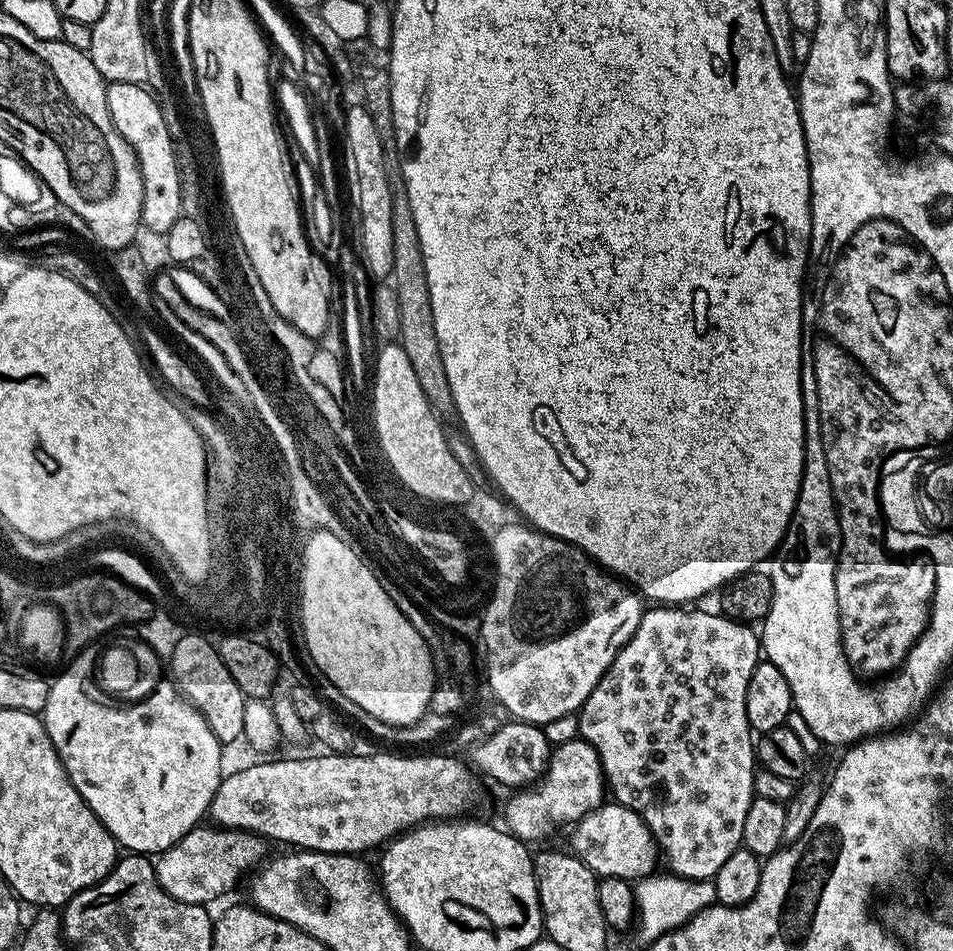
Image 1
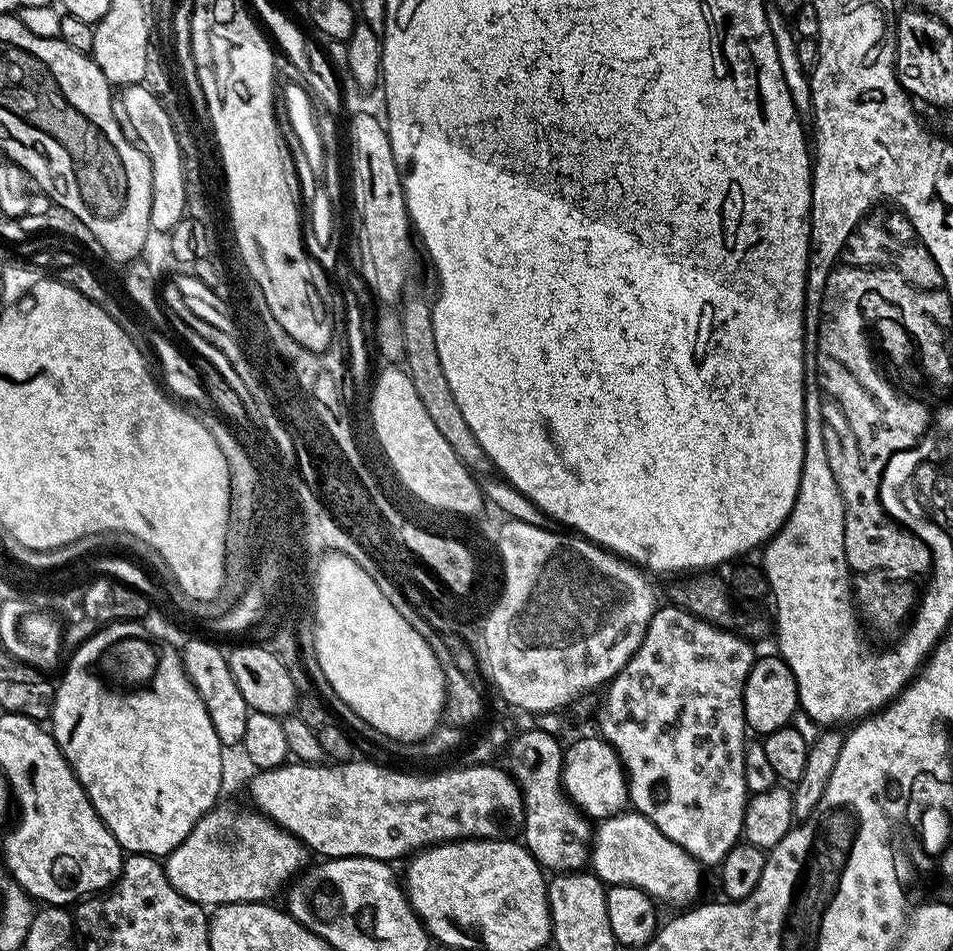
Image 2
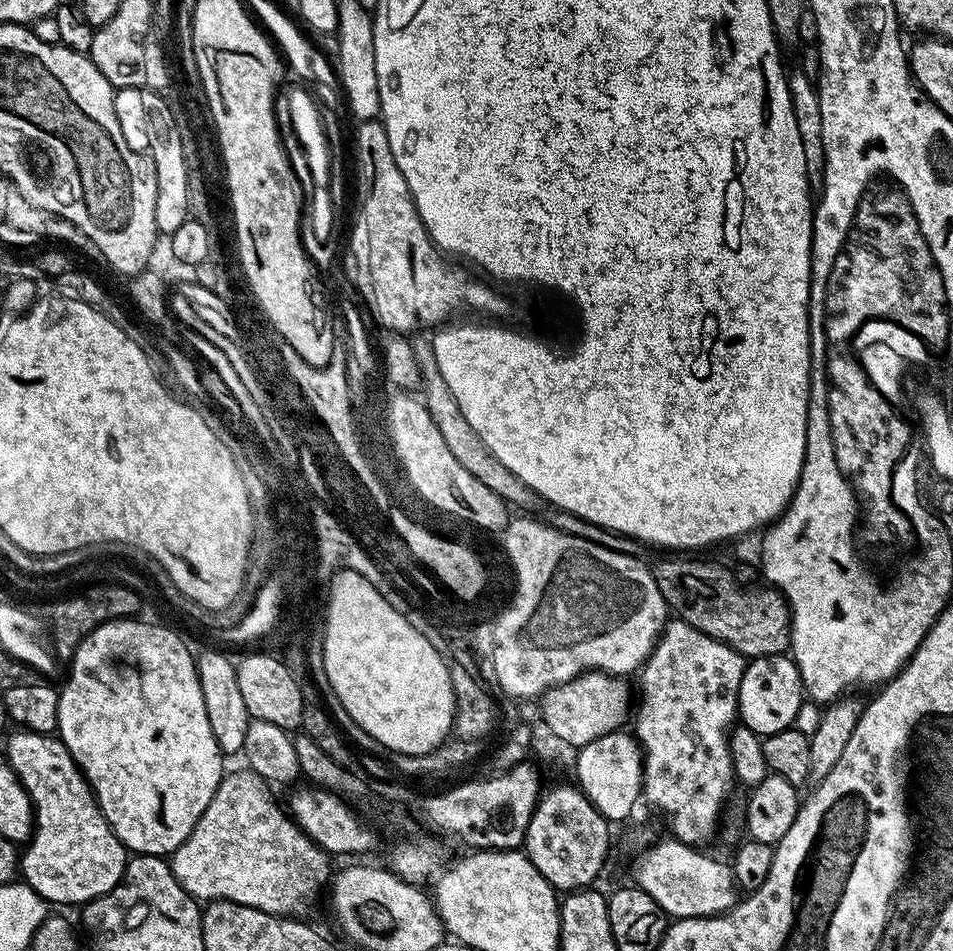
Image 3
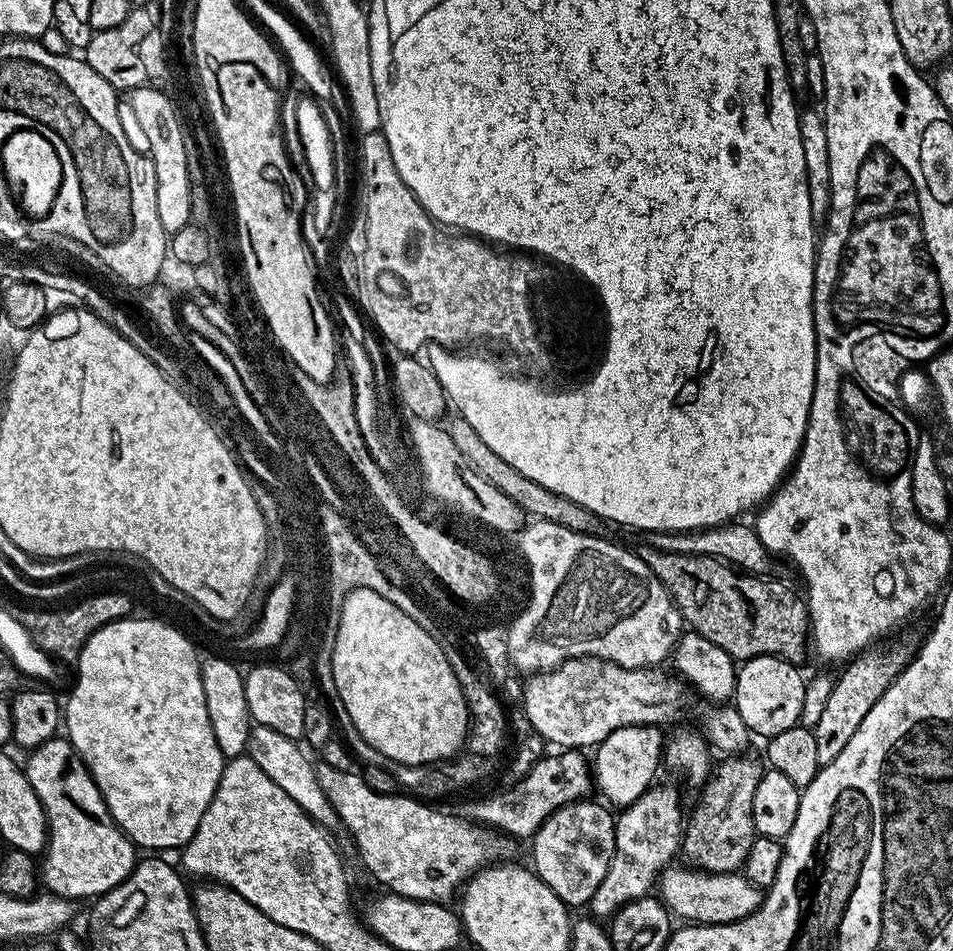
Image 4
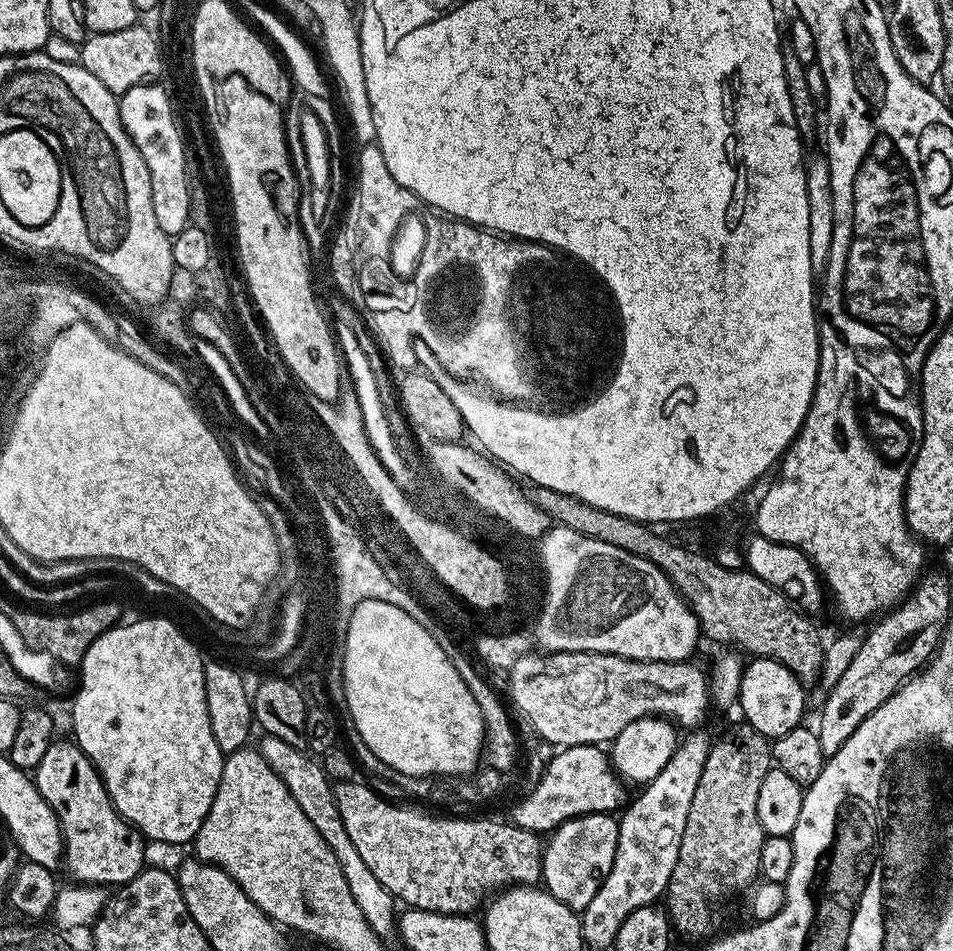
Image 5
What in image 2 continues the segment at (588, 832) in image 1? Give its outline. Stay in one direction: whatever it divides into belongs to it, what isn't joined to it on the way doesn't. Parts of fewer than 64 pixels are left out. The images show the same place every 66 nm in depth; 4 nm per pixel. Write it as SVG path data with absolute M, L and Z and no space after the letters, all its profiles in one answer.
M635 810L619 812L616 816L609 816L607 820L601 820L595 825L590 868L599 880L604 881L605 885L634 886L660 902L669 900L672 904L687 905L695 901L697 899L695 896L700 892L700 871L702 871L700 861L695 860L689 852L682 850L674 842L670 842L670 838L666 838L666 834L662 834L662 830L654 826L654 822L650 822Z

